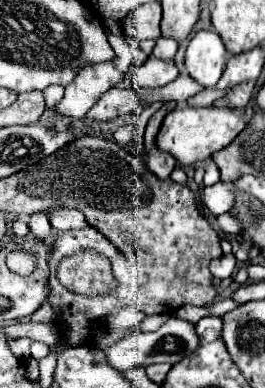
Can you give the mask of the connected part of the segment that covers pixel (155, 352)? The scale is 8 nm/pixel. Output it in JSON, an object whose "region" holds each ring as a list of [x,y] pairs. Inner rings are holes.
{"region":[[[171,316],[169,322],[163,324],[159,330],[131,334],[131,336],[119,340],[117,344],[105,348],[105,354],[107,354],[109,364],[113,368],[117,368],[119,372],[125,372],[133,366],[149,366],[149,364],[155,364],[155,362],[177,364],[185,356],[193,354],[197,348],[199,348],[199,338],[197,338],[197,332],[195,332],[195,324],[191,324],[191,322],[187,322],[179,316]]]}

